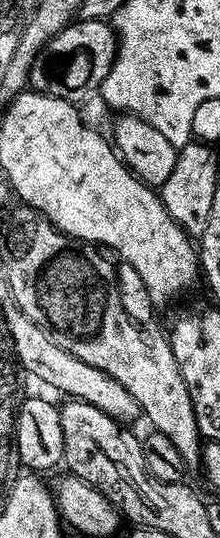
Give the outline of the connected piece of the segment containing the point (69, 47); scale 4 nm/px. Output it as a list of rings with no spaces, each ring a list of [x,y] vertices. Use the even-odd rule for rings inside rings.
[[[106,19],[72,21],[57,37],[53,37],[39,51],[31,66],[30,86],[42,95],[58,99],[80,101],[90,91],[98,92],[115,60],[119,49],[117,32]]]

